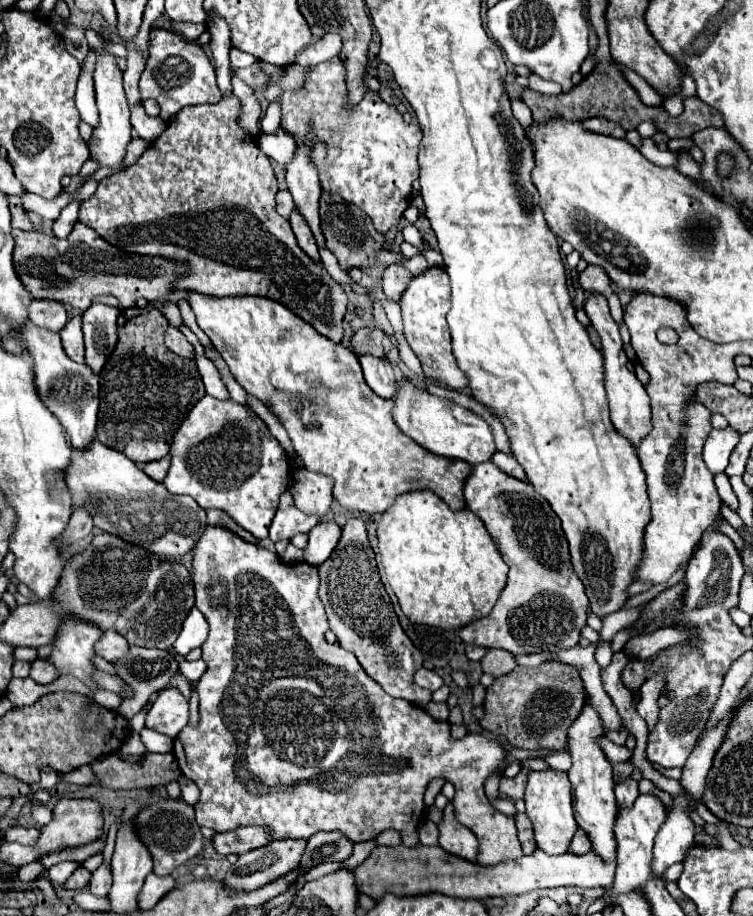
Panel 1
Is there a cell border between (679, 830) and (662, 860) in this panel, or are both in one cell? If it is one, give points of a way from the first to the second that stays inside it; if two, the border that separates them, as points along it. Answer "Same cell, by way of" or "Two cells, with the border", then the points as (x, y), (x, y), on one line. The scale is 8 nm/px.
Same cell, by way of (673, 845)

